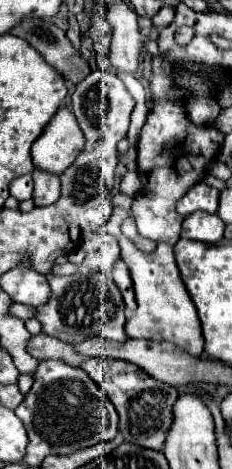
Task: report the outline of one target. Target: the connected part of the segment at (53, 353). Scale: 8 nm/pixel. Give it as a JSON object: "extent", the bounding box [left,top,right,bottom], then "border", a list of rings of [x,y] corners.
{"extent":[27,332,83,366],"border":[[[43,332],[33,334],[27,342],[27,350],[29,354],[33,354],[37,360],[41,358],[61,358],[65,362],[69,362],[71,366],[79,366],[83,362],[83,358],[77,358],[77,354],[73,354],[73,350],[69,350],[69,344],[61,342],[59,338],[47,336]]]}

